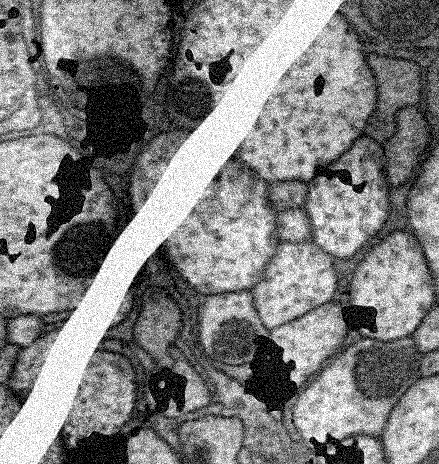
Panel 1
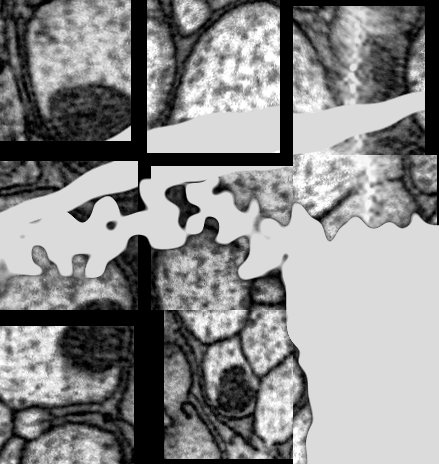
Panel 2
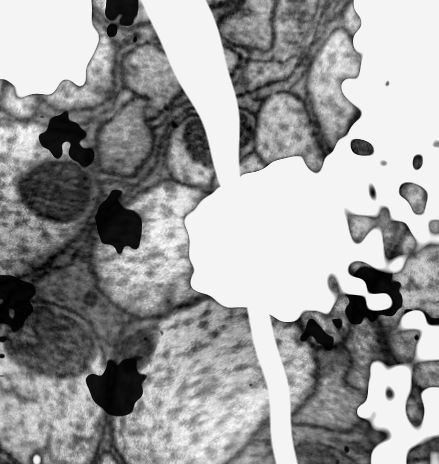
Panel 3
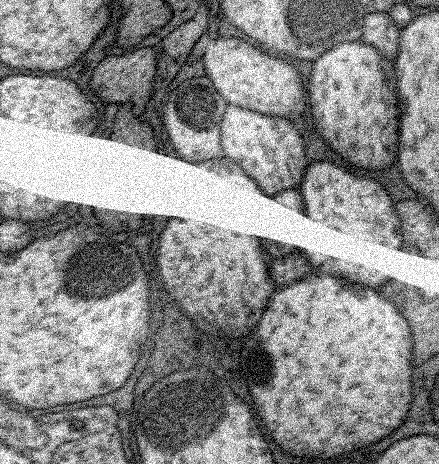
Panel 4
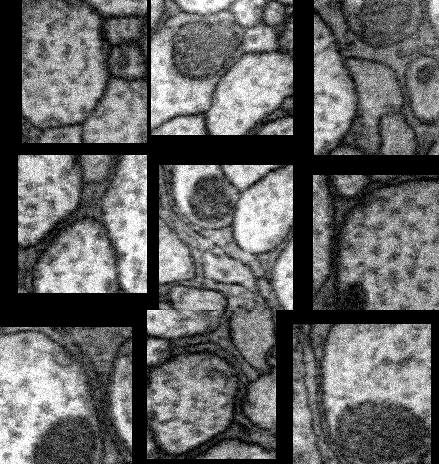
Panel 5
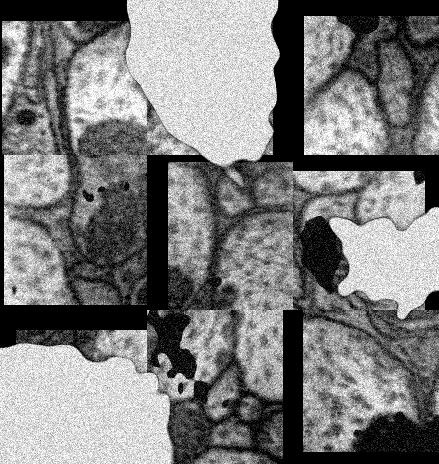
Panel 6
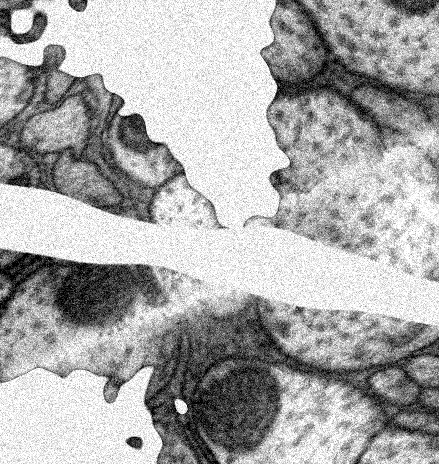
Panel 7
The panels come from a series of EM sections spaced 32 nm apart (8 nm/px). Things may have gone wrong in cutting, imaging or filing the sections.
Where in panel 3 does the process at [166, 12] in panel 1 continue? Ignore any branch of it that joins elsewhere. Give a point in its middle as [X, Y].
[54, 402]

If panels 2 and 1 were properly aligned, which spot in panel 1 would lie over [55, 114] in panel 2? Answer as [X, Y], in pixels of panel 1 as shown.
[66, 81]

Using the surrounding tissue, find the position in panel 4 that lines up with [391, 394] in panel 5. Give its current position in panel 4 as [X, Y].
[207, 450]

